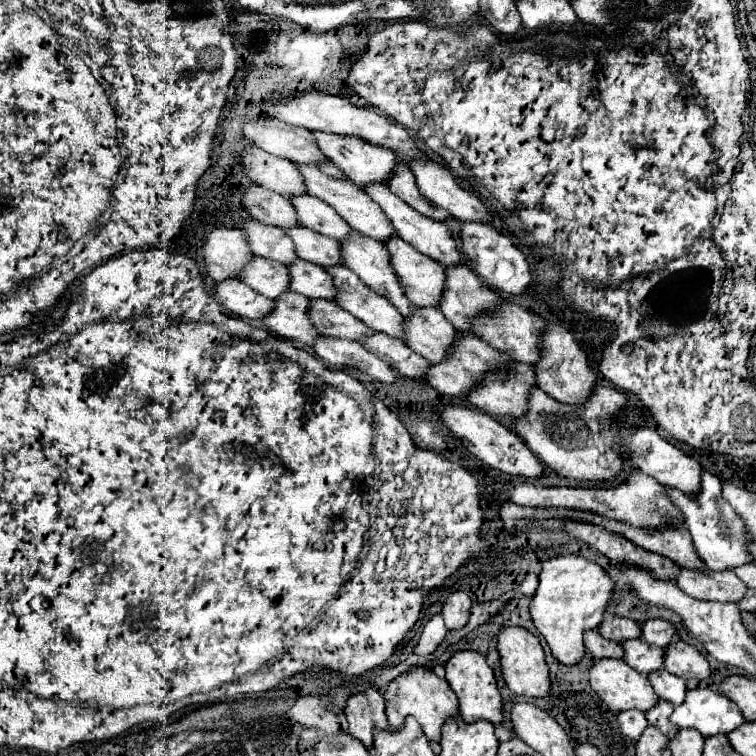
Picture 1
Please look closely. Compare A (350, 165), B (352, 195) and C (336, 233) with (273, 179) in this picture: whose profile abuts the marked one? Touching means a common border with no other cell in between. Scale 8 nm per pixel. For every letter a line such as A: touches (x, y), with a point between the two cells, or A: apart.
A: apart
B: touches (305, 179)
C: touches (298, 195)

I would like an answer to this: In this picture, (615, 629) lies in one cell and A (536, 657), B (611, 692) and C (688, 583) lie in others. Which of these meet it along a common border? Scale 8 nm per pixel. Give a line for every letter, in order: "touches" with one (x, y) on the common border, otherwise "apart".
A: apart
B: apart
C: apart

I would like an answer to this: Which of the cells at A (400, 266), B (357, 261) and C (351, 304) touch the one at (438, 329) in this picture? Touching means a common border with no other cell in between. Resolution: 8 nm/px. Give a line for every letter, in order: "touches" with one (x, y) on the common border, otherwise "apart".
A: touches (428, 306)
B: touches (412, 314)
C: touches (405, 328)

